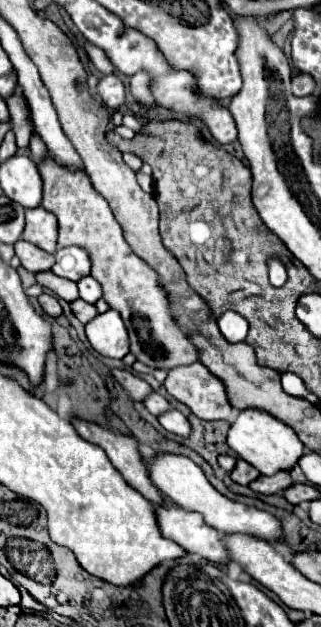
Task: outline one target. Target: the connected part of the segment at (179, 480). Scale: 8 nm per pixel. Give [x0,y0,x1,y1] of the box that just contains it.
[147,453,285,543]

